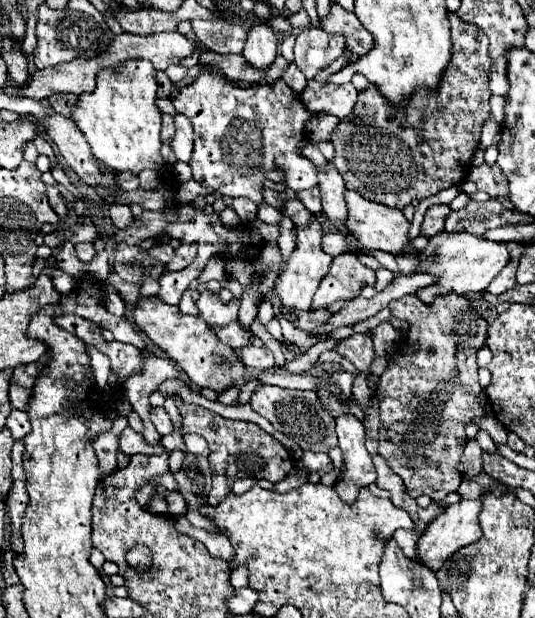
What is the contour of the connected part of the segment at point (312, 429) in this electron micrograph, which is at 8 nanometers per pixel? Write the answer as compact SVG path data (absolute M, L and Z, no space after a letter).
M263 385L257 393L251 395L251 407L271 421L271 425L289 435L301 449L313 451L313 453L327 453L337 445L335 435L335 419L333 415L321 405L321 399L315 391L295 391L295 389L283 389L273 385Z

